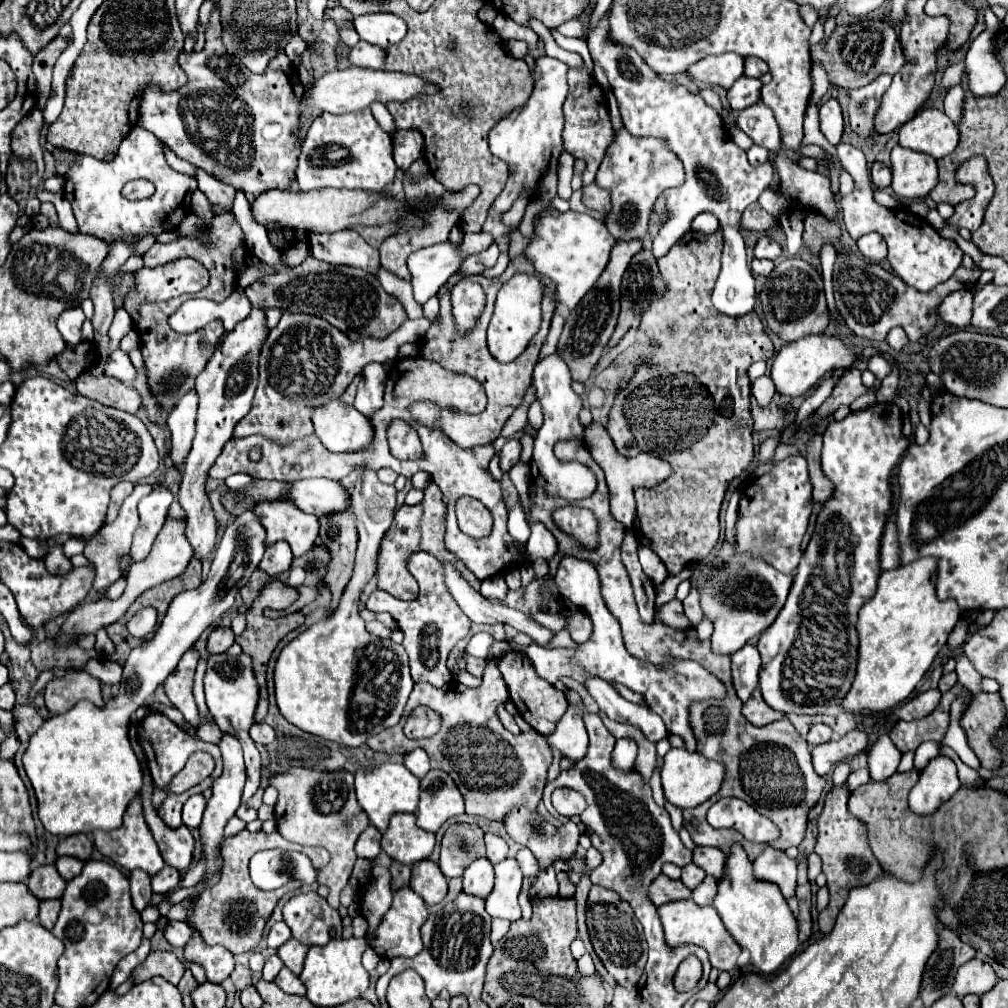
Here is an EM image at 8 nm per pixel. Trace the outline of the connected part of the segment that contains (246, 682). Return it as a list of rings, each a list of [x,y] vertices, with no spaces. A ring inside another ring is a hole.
[[[215,654],[215,656],[209,656],[203,682],[205,682],[205,700],[207,700],[209,712],[213,714],[217,726],[221,728],[221,732],[235,736],[243,746],[245,766],[247,766],[247,784],[243,790],[243,802],[247,802],[259,790],[259,780],[261,780],[259,752],[257,752],[257,748],[249,736],[249,728],[253,724],[253,714],[255,714],[255,706],[257,706],[257,698],[259,698],[259,686],[257,686],[255,676],[253,676],[251,658],[247,654],[239,654],[239,656]]]

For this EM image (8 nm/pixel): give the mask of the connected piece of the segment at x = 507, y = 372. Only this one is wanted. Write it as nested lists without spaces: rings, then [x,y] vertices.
[[[519,254],[517,258],[513,258],[507,266],[507,270],[497,276],[497,278],[485,278],[483,274],[475,274],[475,276],[469,276],[474,282],[479,282],[487,294],[487,304],[485,304],[485,312],[481,314],[475,330],[469,334],[469,338],[461,338],[457,334],[457,330],[453,328],[453,318],[451,318],[451,301],[450,291],[451,288],[457,282],[459,274],[453,274],[449,280],[447,280],[447,292],[437,292],[439,296],[439,302],[441,302],[441,310],[439,310],[439,318],[441,322],[439,324],[431,324],[431,328],[427,330],[427,334],[419,340],[419,348],[421,348],[421,358],[427,358],[427,360],[433,360],[437,364],[441,364],[443,368],[449,368],[453,372],[465,372],[473,378],[477,378],[483,388],[487,390],[487,398],[489,398],[489,404],[485,408],[485,412],[479,414],[455,414],[451,410],[437,410],[433,408],[431,404],[415,404],[413,406],[413,416],[427,424],[431,428],[439,428],[445,435],[447,435],[457,446],[461,448],[475,448],[475,446],[481,446],[481,444],[491,444],[497,440],[497,436],[501,434],[501,428],[503,424],[507,422],[507,418],[513,414],[513,410],[521,404],[523,400],[523,394],[525,390],[529,388],[531,384],[531,372],[533,372],[533,366],[537,364],[539,360],[539,352],[541,352],[541,346],[547,338],[547,332],[549,332],[549,324],[551,324],[551,318],[553,318],[553,312],[557,308],[557,298],[553,296],[555,292],[555,282],[551,282],[549,286],[549,296],[545,296],[545,302],[543,302],[543,322],[541,322],[541,330],[535,334],[535,338],[531,338],[529,346],[525,348],[525,352],[509,362],[509,364],[501,364],[497,362],[489,350],[487,350],[487,344],[485,344],[485,332],[487,332],[487,326],[489,326],[489,320],[491,320],[491,314],[493,314],[493,306],[495,306],[495,296],[499,292],[499,286],[503,282],[507,282],[511,278],[511,274],[517,274],[517,272],[533,272],[533,266],[531,262],[527,262],[527,258],[523,258],[523,254]]]

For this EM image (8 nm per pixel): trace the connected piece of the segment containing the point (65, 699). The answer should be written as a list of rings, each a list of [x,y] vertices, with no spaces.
[[[69,670],[61,680],[51,680],[45,690],[45,706],[51,714],[63,714],[73,708],[79,700],[89,700],[95,706],[103,708],[99,680],[91,678],[87,672]]]

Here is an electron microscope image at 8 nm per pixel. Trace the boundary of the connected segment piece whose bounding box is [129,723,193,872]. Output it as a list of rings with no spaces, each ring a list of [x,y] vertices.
[[[132,723],[129,729],[129,739],[132,748],[141,763],[143,772],[143,786],[141,788],[141,800],[143,800],[143,812],[145,812],[145,822],[161,850],[163,860],[177,868],[179,872],[187,870],[191,864],[191,852],[193,852],[193,836],[187,826],[179,828],[169,828],[165,822],[155,814],[151,798],[153,798],[153,784],[149,770],[146,766],[145,757],[138,737],[138,725]]]

